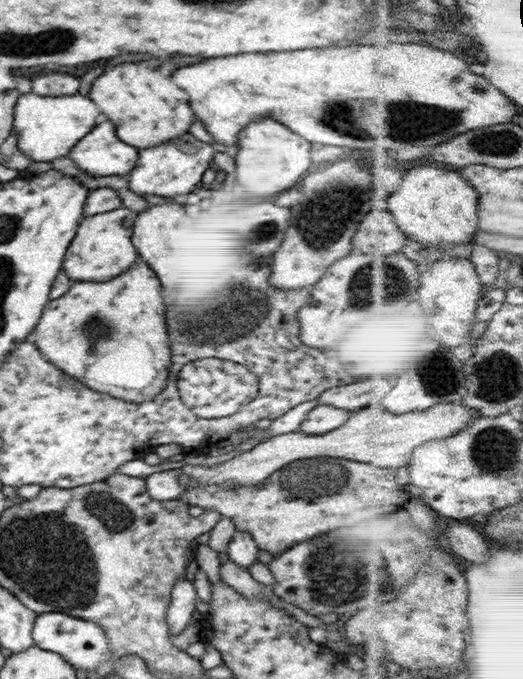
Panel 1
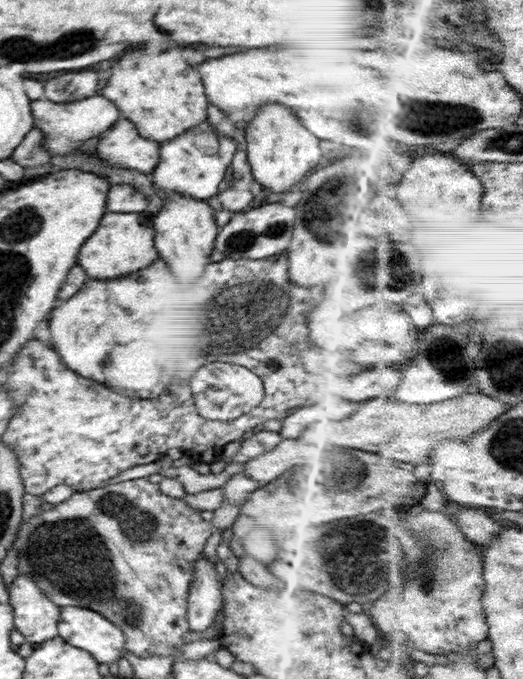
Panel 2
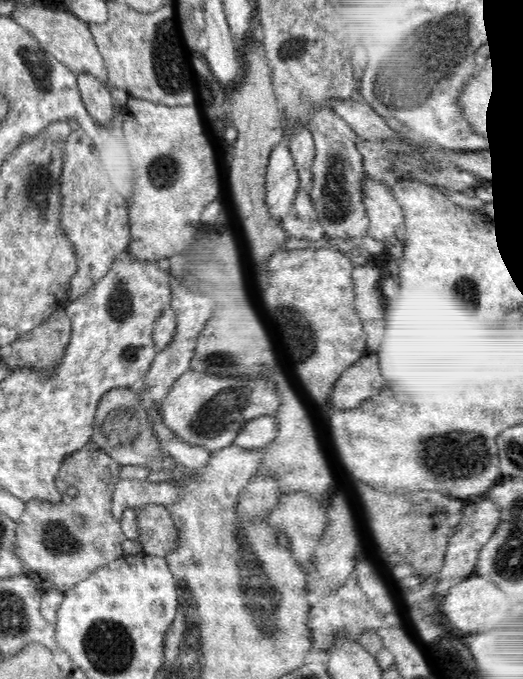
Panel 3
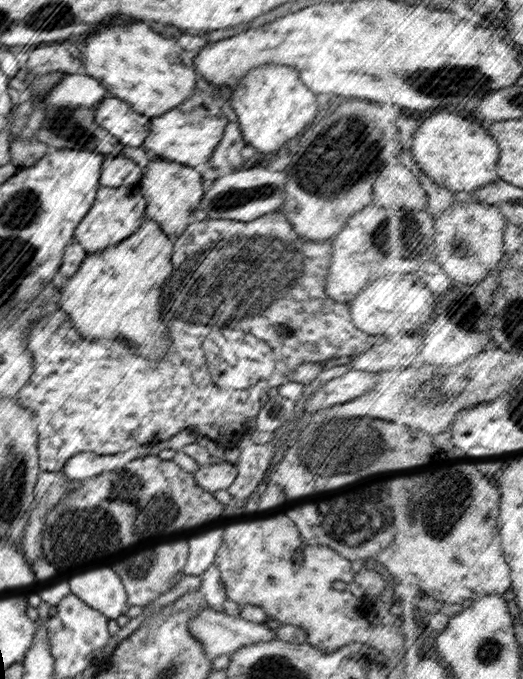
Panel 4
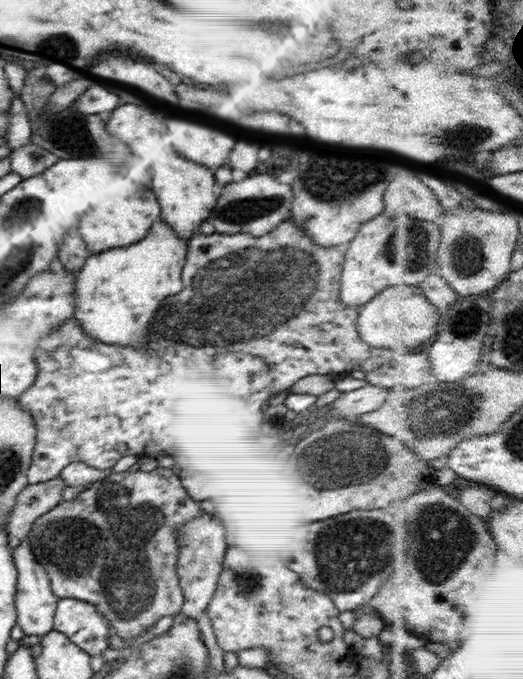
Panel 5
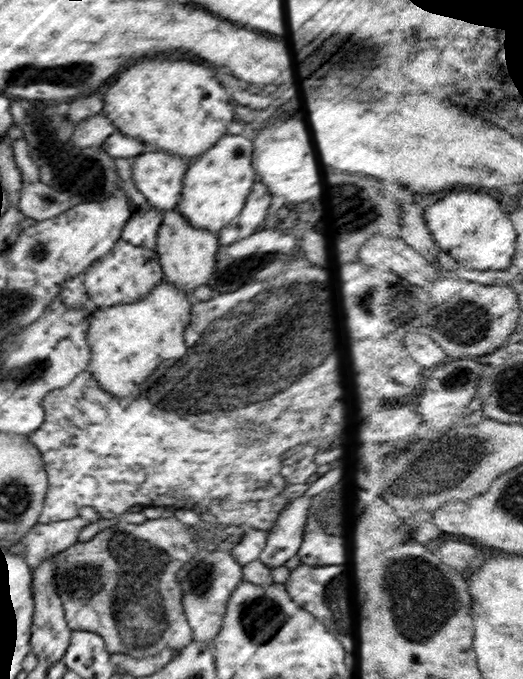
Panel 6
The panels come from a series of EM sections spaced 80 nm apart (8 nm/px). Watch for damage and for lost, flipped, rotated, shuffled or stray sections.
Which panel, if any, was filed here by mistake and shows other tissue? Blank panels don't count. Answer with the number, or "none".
3

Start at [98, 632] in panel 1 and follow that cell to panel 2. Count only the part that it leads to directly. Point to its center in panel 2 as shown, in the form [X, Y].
[103, 639]

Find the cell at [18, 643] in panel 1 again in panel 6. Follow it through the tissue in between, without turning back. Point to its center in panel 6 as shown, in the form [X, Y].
[51, 634]

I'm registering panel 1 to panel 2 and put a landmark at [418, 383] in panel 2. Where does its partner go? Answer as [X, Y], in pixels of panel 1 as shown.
[410, 390]

